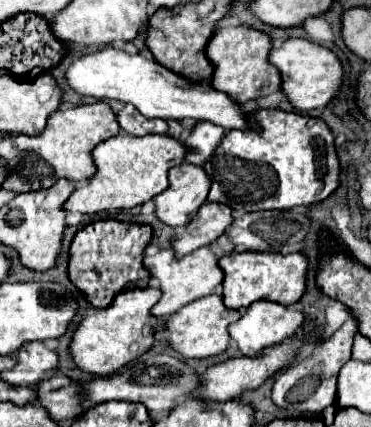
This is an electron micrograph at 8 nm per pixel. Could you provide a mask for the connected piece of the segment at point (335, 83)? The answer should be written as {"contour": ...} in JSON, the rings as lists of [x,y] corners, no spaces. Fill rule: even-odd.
{"contour":[[[291,38],[281,44],[281,48],[273,48],[269,56],[271,64],[275,64],[281,70],[283,76],[283,92],[287,94],[289,102],[299,112],[309,112],[315,108],[325,108],[329,102],[333,102],[343,84],[343,64],[335,52],[329,48],[315,44],[311,40],[299,40]]]}

